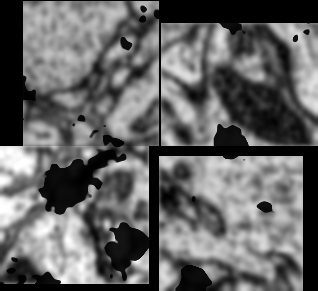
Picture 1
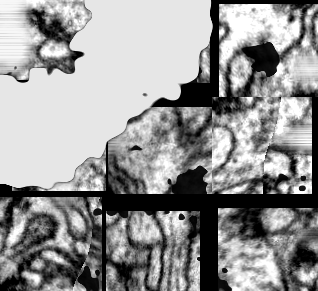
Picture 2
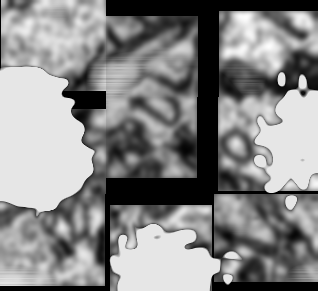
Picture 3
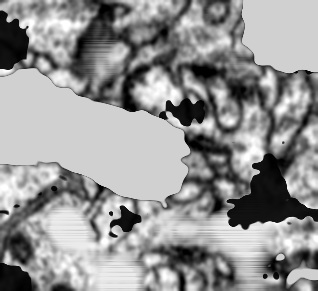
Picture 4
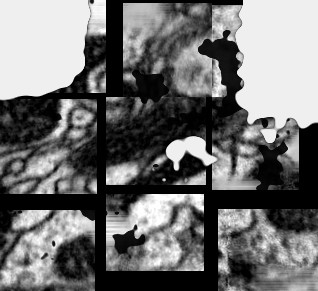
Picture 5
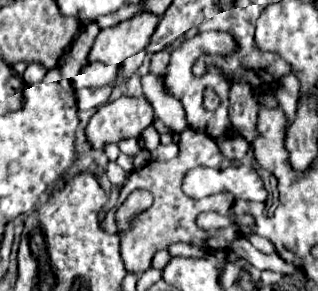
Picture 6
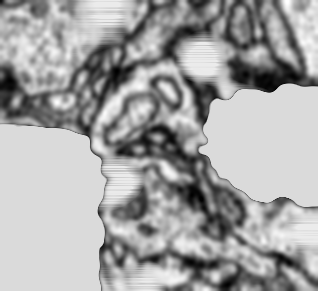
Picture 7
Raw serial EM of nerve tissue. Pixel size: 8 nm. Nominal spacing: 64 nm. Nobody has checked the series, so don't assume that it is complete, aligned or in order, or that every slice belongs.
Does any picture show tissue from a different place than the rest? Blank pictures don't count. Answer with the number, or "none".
5

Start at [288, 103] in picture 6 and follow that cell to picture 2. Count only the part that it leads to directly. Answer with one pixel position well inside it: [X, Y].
[156, 269]

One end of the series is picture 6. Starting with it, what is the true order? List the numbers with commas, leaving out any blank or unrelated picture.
6, 4, 2, 7, 1, 3

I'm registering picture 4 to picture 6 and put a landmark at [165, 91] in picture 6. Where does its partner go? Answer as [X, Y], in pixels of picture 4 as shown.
[145, 97]

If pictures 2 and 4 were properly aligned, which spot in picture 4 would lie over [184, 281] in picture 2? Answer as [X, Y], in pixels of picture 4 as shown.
[311, 89]

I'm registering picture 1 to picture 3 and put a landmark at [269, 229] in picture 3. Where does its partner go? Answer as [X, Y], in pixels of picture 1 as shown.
[268, 260]

